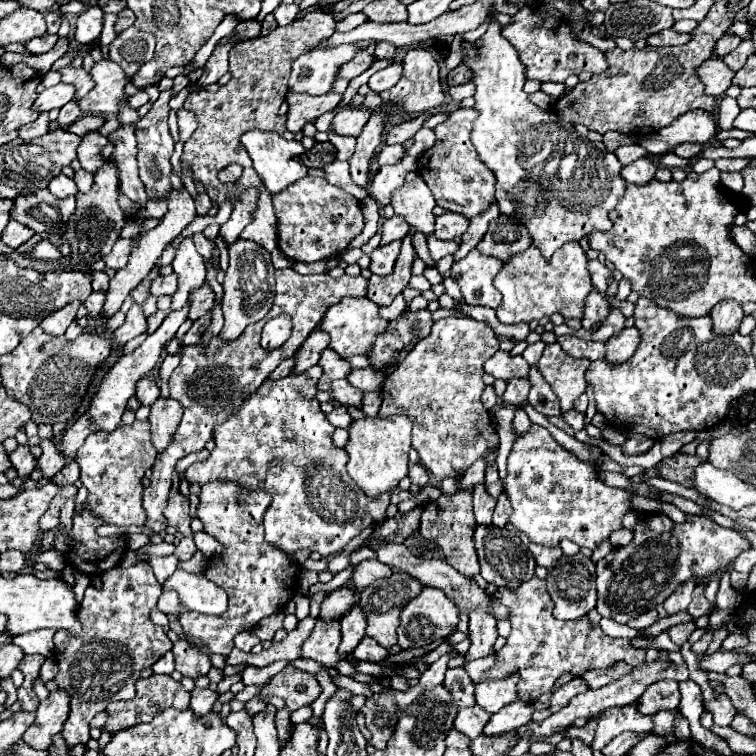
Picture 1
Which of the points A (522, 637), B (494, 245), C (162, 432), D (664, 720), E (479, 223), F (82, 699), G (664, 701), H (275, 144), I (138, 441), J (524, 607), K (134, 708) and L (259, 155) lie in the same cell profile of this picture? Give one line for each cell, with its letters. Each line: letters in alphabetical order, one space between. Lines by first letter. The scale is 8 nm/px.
A J
B
C
D
E
F
G
H L
I
K

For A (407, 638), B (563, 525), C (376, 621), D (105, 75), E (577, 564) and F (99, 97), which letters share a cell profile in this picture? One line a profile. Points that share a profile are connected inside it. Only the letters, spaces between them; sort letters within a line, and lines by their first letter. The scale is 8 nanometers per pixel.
A
B
C
D F
E

